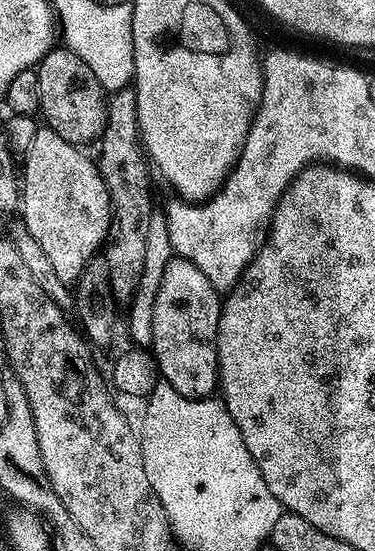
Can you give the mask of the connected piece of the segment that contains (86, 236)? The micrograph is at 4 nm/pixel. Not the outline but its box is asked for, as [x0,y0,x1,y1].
[21,125,111,284]

